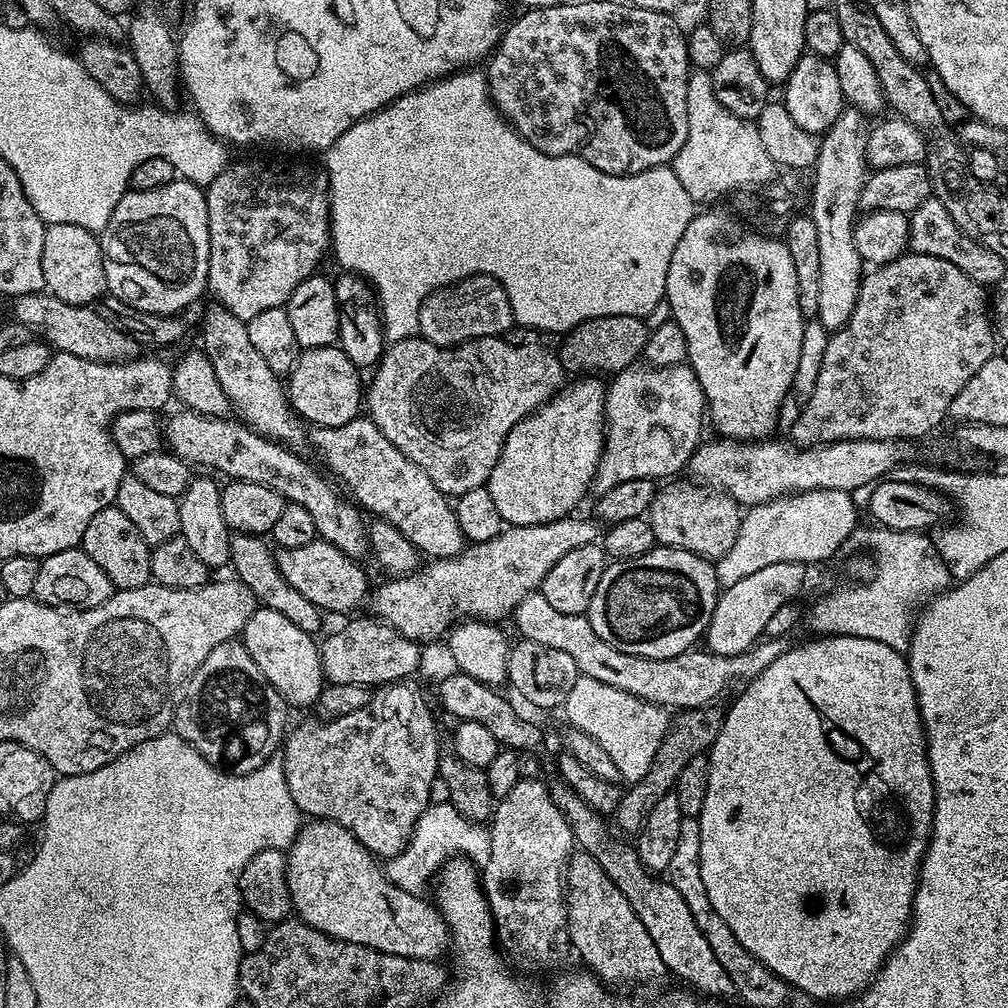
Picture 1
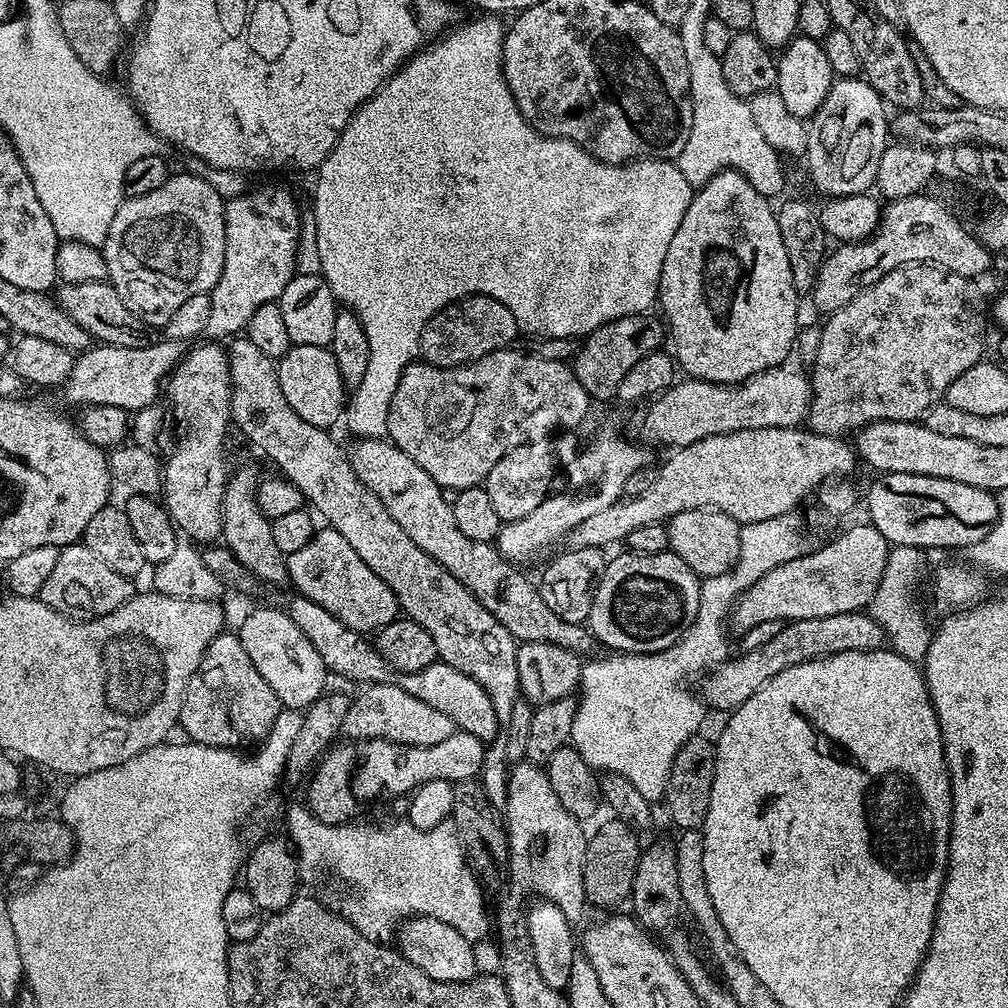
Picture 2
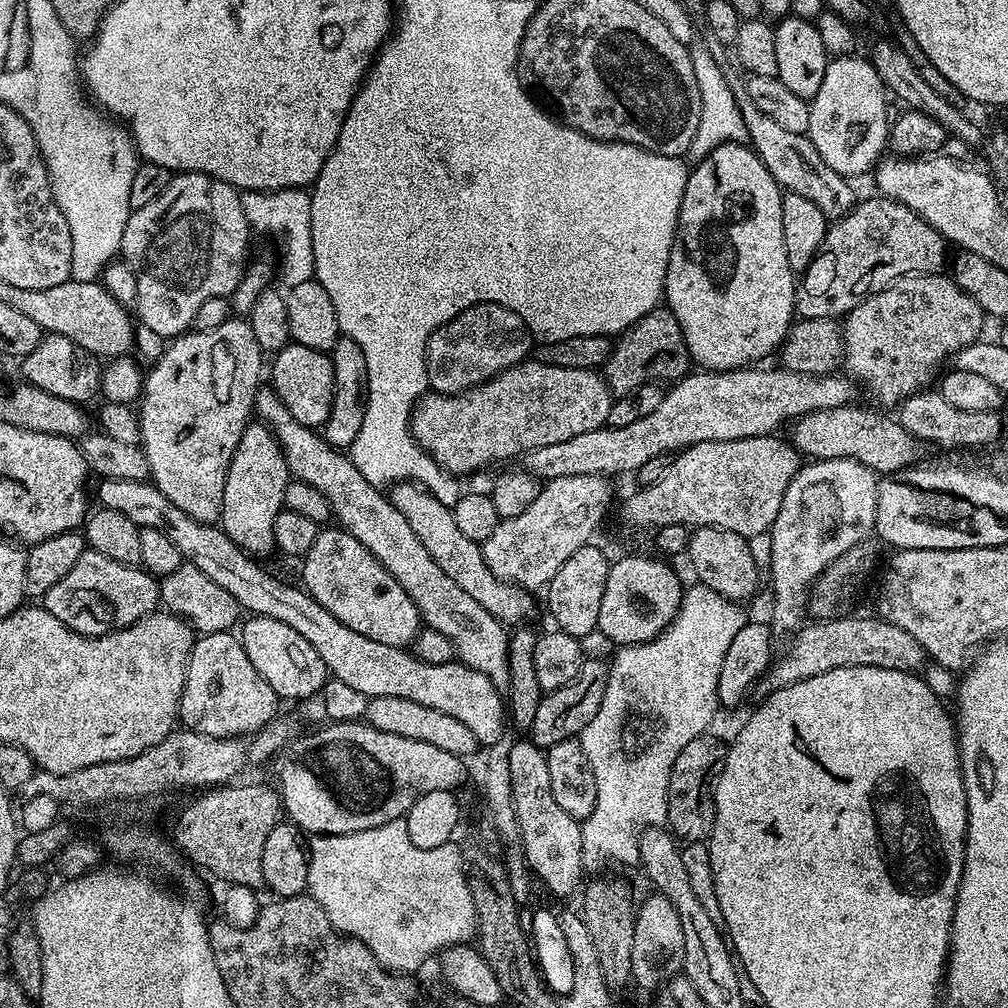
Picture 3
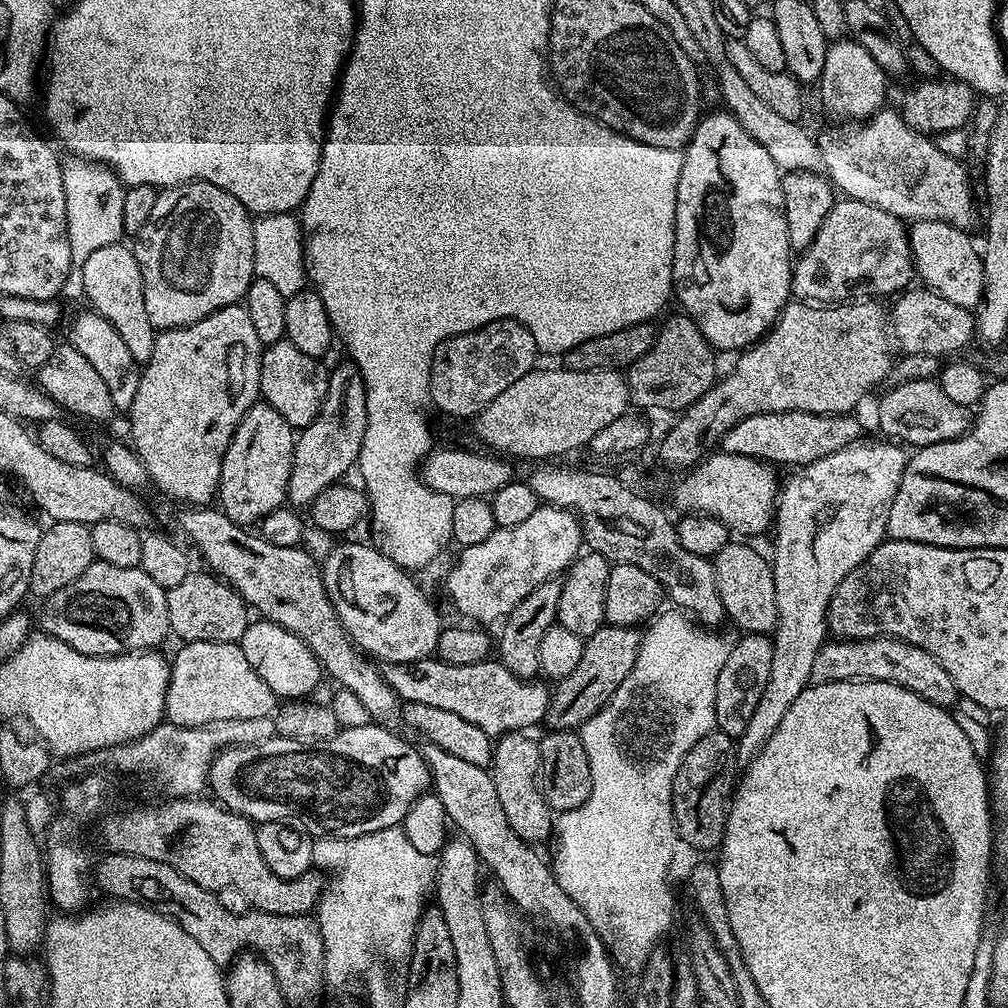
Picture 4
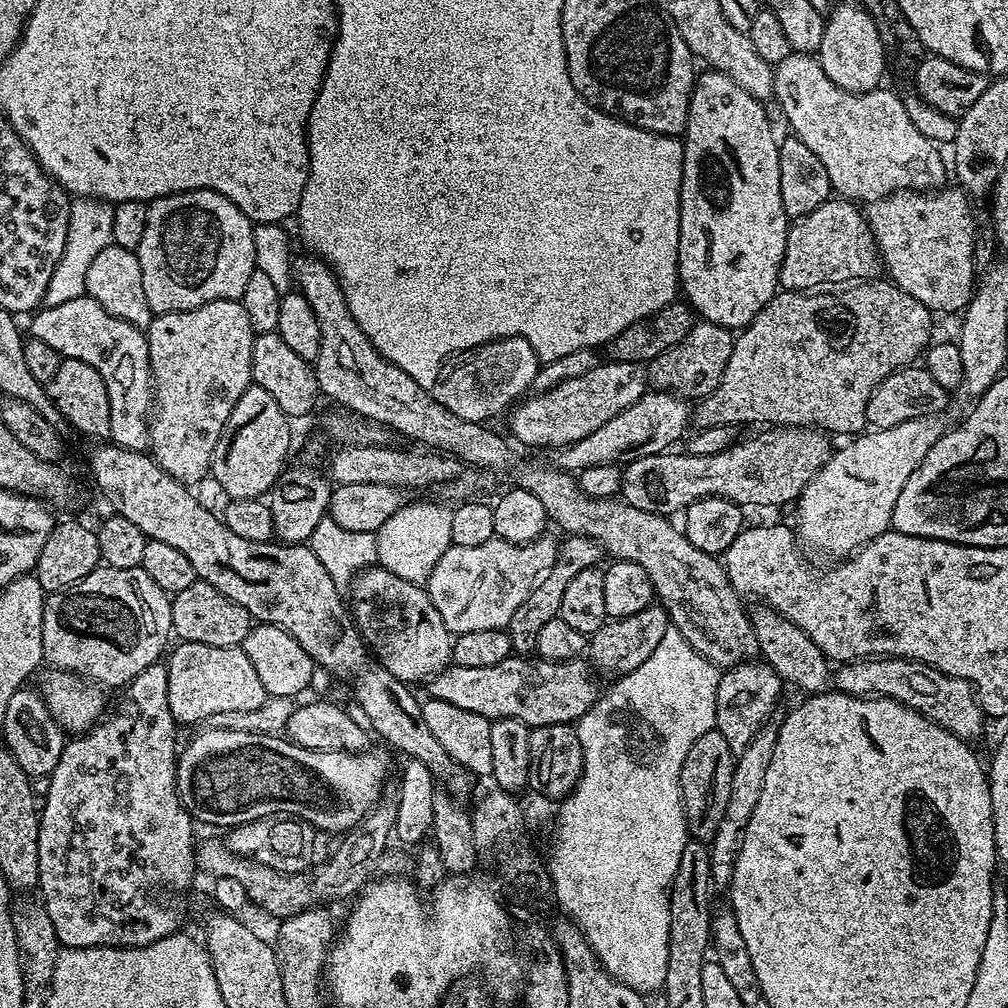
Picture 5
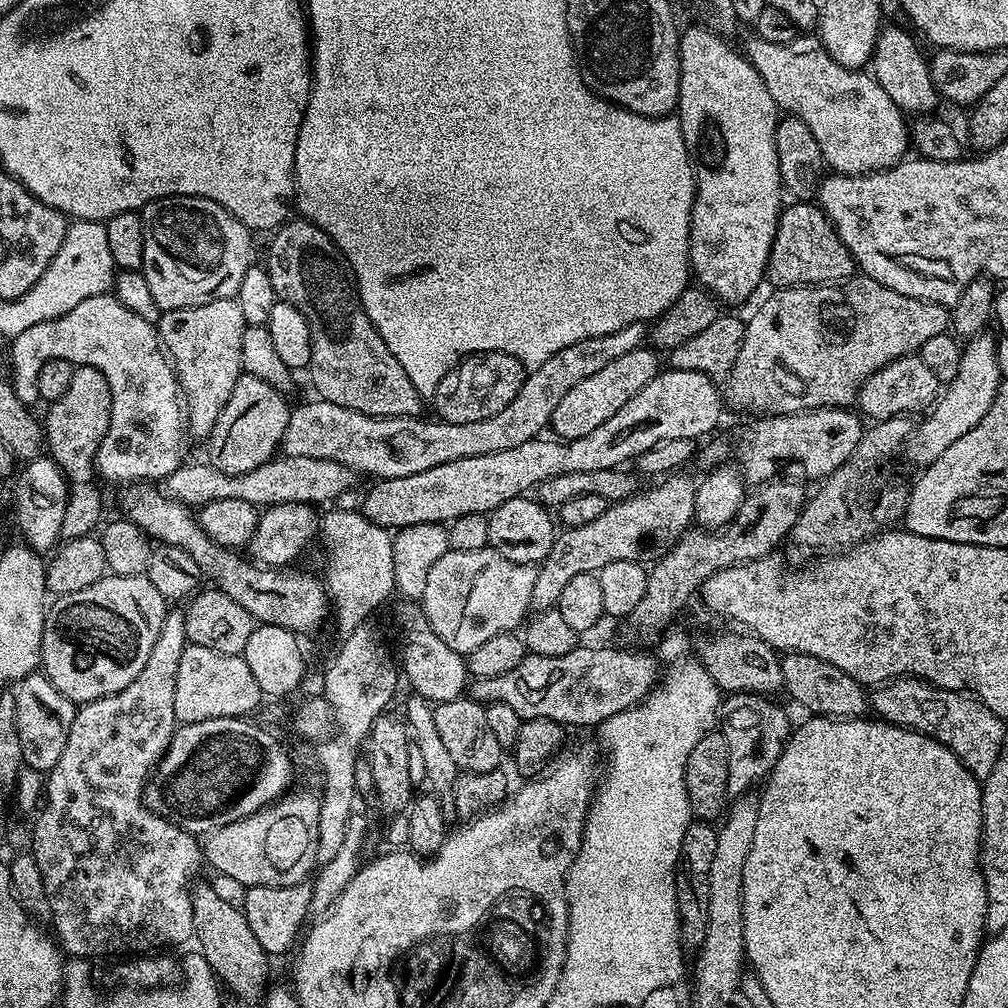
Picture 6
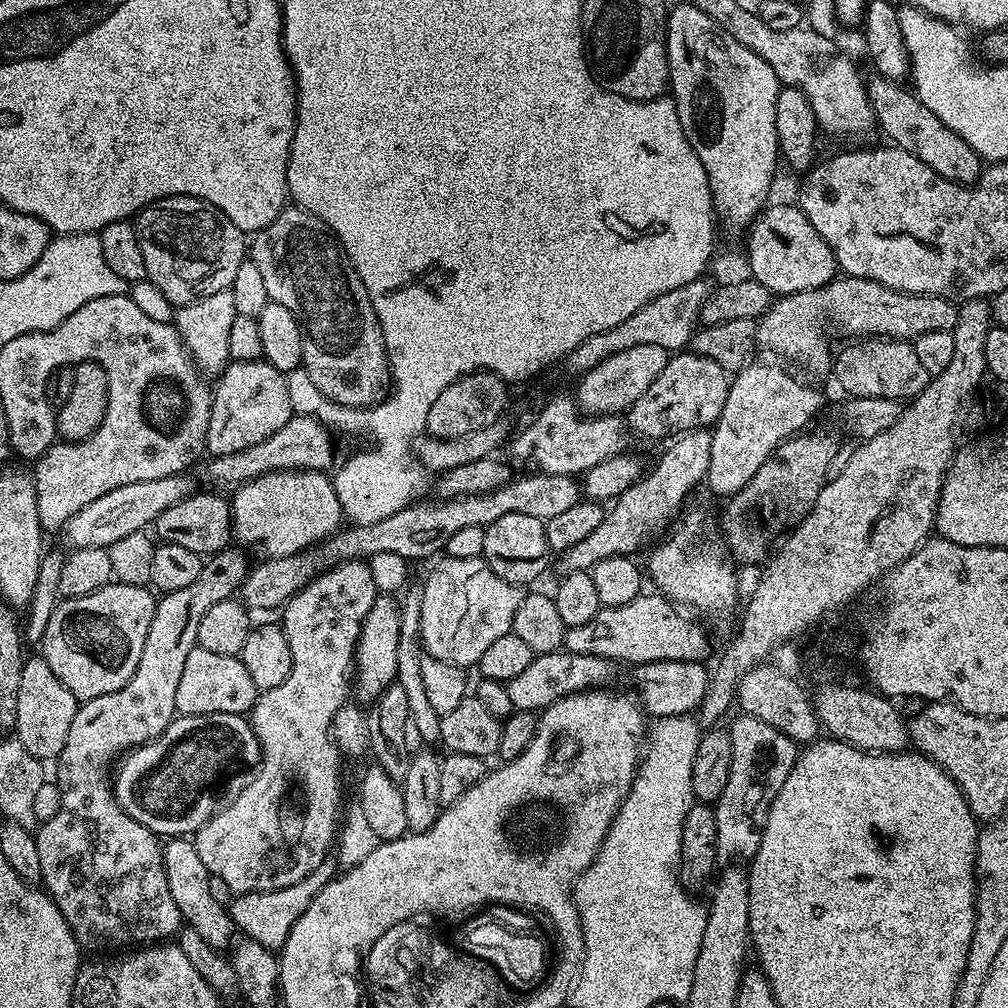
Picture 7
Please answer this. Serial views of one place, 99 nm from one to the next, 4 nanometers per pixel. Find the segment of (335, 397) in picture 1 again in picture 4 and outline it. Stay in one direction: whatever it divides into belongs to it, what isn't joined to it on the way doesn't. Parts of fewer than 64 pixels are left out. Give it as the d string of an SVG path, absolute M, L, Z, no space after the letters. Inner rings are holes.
M287 338L267 345L260 353L260 394L263 403L268 404L293 430L310 426L326 402L329 369L323 368L321 361L310 354L302 354Z

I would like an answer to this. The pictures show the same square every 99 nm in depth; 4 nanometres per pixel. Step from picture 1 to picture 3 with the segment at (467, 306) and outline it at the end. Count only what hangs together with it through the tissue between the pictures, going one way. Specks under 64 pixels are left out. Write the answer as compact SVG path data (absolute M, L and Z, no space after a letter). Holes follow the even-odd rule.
M475 304L430 334L426 346L428 387L444 396L459 396L507 368L523 364L533 348L534 337L514 310L497 304Z

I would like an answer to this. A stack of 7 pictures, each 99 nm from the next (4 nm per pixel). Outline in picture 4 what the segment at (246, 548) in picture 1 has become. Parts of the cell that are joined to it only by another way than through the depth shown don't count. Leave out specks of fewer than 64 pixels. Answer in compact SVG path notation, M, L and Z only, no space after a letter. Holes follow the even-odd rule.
M263 402L253 404L242 422L238 422L238 430L234 430L234 438L222 458L219 511L225 512L236 524L252 526L281 507L288 498L296 437L297 433L288 425L286 418L278 414L278 410Z

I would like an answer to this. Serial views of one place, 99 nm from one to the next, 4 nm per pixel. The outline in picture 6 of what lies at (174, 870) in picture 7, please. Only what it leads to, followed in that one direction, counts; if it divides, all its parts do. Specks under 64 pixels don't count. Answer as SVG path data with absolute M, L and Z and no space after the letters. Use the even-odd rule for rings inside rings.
M210 886L193 887L192 909L194 910L192 930L195 943L200 943L198 951L212 967L217 981L227 991L229 988L232 991L229 993L237 1000L259 1001L269 983L267 980L270 956L259 945L258 939L250 930L250 924L247 922L243 911L234 906L229 906L223 898L218 898L218 894L214 894L214 890Z

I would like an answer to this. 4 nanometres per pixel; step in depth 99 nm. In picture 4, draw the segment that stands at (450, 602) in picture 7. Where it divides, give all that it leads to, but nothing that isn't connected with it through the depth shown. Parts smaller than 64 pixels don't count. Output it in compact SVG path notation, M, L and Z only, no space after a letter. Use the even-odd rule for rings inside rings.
M541 503L518 526L497 528L486 542L460 548L456 565L448 572L448 596L465 616L465 621L488 626L491 620L503 621L505 616L542 582L559 577L572 561L581 555L584 533L578 515L553 503Z

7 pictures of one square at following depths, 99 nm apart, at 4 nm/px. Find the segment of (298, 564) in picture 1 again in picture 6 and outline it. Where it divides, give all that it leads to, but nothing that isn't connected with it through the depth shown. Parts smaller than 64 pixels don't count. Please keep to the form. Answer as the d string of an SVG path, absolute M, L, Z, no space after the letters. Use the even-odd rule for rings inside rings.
M404 602L401 605L396 620L400 623L401 634L404 635L404 645L400 648L400 654L398 652L403 679L405 681L408 679L412 683L411 691L415 695L421 696L433 705L461 699L465 695L466 685L470 680L465 657L459 652L450 650L450 646L446 646L446 642L442 642L442 638L434 634L423 607L419 603Z

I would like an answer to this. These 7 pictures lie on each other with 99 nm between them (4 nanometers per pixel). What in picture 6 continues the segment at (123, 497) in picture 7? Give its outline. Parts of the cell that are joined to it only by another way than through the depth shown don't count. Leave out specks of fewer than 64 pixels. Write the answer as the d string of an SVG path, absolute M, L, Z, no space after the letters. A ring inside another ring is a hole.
M277 455L262 466L246 474L231 476L218 470L210 462L191 464L185 462L174 474L165 476L162 488L171 499L189 506L203 506L222 498L242 498L257 506L273 504L315 504L331 505L339 501L341 494L351 492L357 486L357 473L333 460L322 458L302 458L301 456ZM332 500L332 503L330 503Z

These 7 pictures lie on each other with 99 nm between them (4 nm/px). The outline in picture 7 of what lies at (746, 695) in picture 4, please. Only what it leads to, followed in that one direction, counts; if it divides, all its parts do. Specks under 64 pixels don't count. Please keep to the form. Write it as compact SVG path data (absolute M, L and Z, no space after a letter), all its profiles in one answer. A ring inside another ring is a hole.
M740 714L728 728L730 742L733 743L733 762L726 788L715 800L716 821L718 822L718 842L716 859L720 862L732 862L737 856L740 862L751 861L758 850L764 833L764 823L768 817L778 790L782 790L786 778L798 755L798 744L781 730L775 729L761 718Z

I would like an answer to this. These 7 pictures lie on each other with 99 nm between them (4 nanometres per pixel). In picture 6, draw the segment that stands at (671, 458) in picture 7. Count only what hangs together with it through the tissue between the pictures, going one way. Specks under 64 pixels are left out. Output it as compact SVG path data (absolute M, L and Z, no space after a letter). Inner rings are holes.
M684 474L665 475L657 488L648 488L645 492L640 490L627 500L609 503L608 509L601 517L594 518L585 525L565 527L557 535L554 546L550 546L550 554L546 554L546 558L537 567L531 611L538 613L546 611L547 608L555 608L558 598L562 598L562 590L577 574L599 573L600 568L610 562L655 562L667 554L676 545L677 540L693 527L696 514L697 481L680 475Z

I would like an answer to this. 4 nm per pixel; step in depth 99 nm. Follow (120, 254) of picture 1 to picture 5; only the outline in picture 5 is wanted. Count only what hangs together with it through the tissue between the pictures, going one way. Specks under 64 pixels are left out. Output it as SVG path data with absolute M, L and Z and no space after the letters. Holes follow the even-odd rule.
M209 188L193 192L174 192L171 196L157 196L148 204L146 231L135 254L141 263L142 285L153 313L185 312L215 300L240 300L246 290L250 274L257 271L252 221L222 194Z

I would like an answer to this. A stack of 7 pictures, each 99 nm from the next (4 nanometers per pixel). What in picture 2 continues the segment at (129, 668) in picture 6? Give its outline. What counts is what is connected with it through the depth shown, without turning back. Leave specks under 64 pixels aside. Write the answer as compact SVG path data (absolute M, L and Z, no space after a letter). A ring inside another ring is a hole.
M77 542L66 544L60 549L58 563L50 578L46 578L46 586L42 586L39 599L46 606L73 618L105 616L118 610L118 606L125 604L134 595L132 584L129 577L106 566L106 562L102 562L102 558L94 554L94 550L87 548L83 542Z

